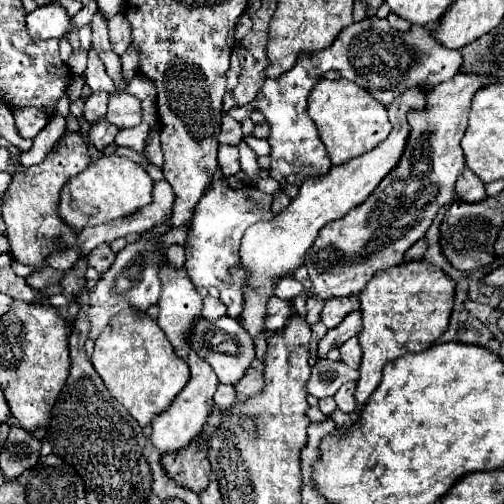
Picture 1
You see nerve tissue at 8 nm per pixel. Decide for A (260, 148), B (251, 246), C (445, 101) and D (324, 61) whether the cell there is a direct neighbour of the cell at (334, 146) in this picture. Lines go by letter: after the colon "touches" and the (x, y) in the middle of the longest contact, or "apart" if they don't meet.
A: apart
B: touches (375, 146)
C: apart
D: touches (314, 123)

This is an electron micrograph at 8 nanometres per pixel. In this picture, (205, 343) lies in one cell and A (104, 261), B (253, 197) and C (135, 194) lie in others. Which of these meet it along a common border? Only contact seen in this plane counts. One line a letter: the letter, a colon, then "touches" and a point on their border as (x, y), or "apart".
A: apart
B: touches (231, 317)
C: apart

